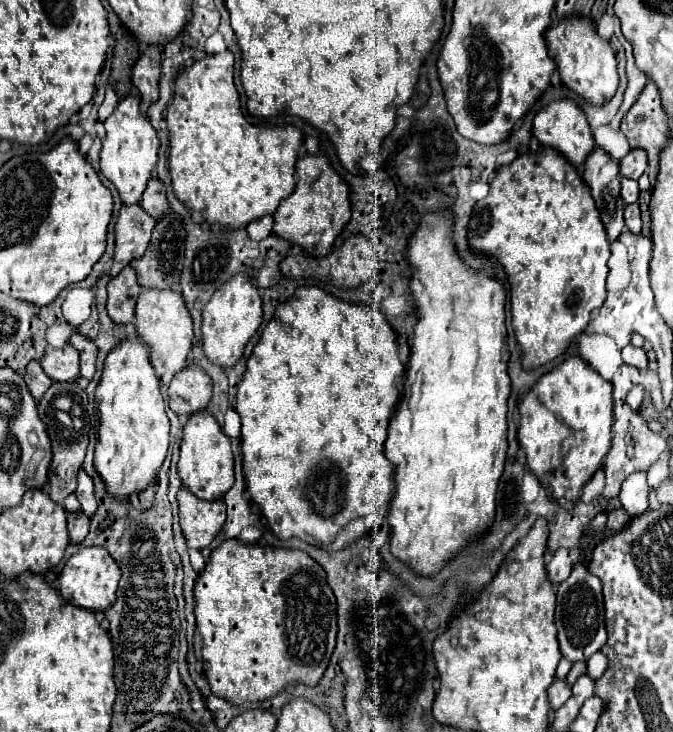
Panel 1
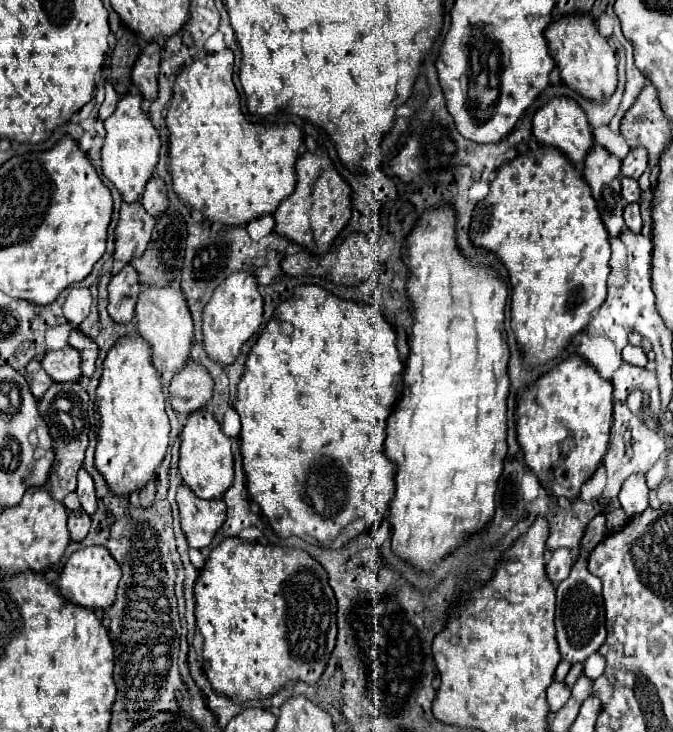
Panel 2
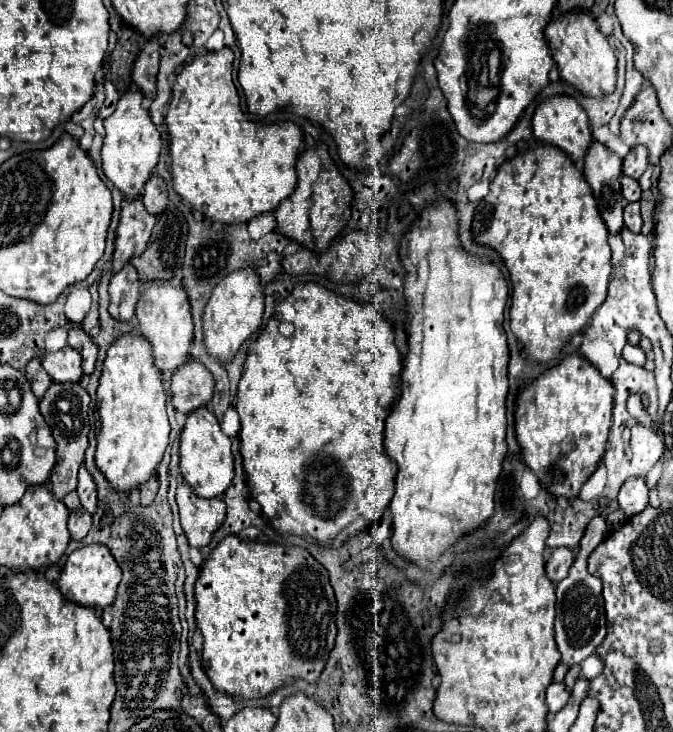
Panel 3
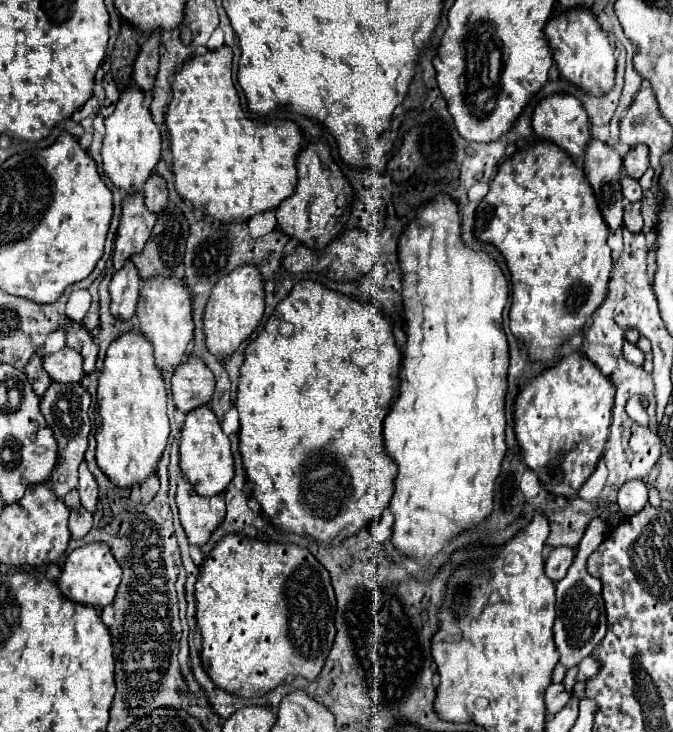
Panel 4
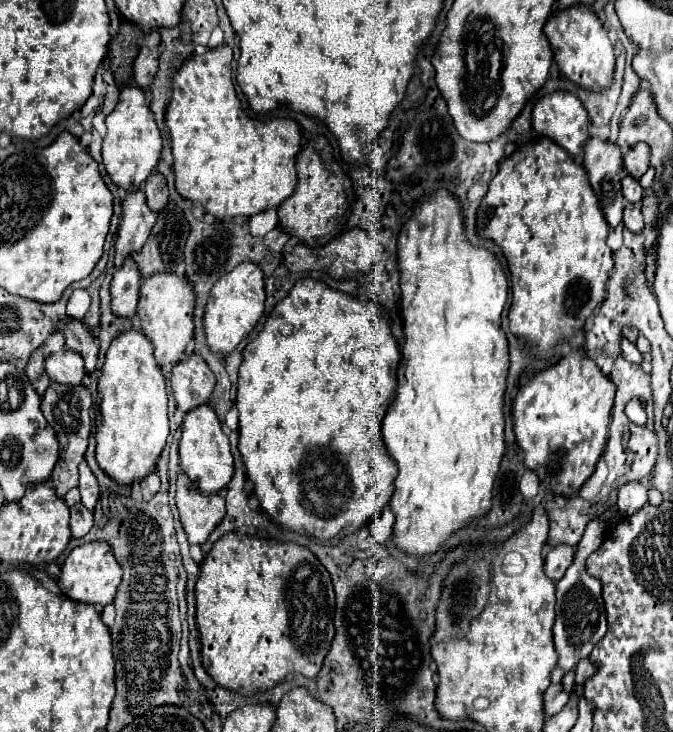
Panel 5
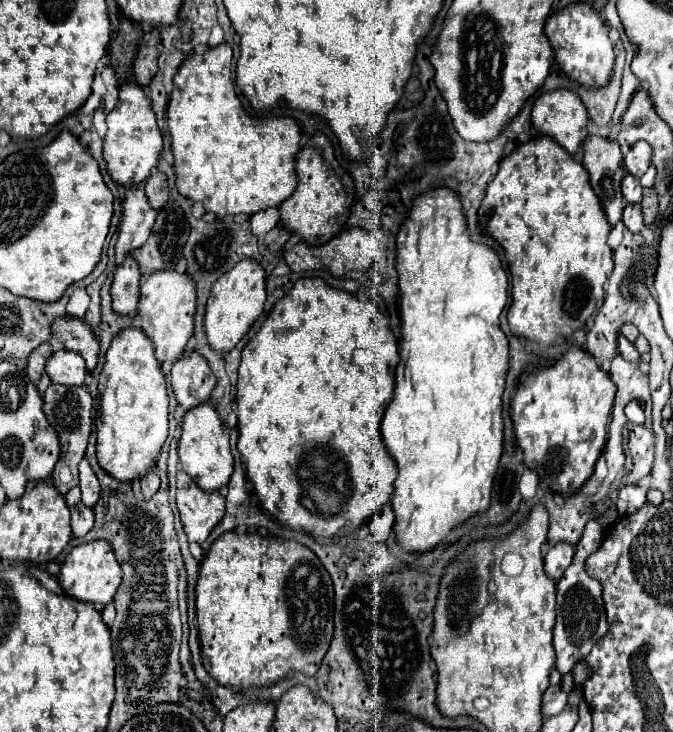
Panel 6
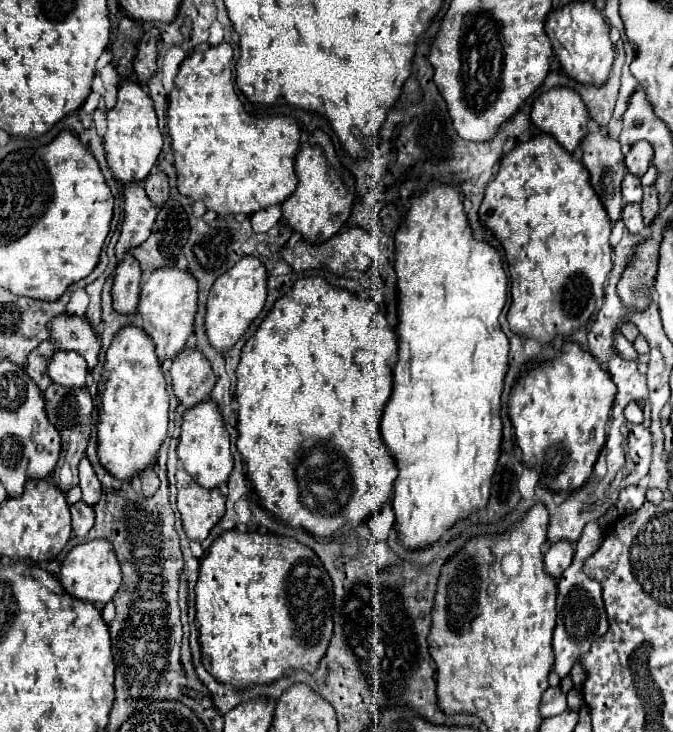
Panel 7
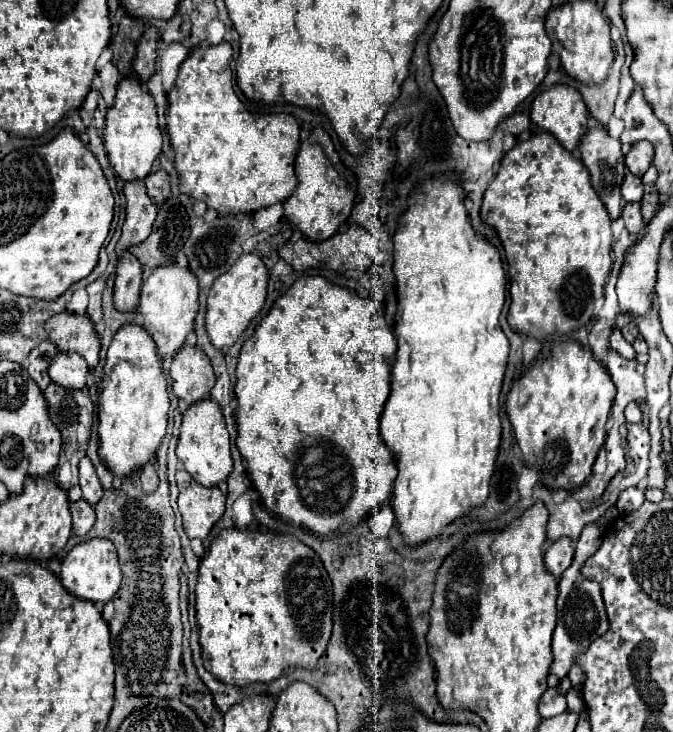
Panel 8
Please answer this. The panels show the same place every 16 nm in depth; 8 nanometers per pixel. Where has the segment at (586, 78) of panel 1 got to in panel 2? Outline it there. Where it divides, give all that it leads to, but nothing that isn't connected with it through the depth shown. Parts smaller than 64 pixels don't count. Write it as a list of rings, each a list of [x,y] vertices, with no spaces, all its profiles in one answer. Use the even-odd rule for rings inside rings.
[[[590,14],[560,16],[556,22],[550,22],[544,36],[548,40],[550,56],[560,70],[560,78],[578,94],[592,100],[602,100],[616,90],[618,78],[614,50],[610,48],[608,40],[598,32],[598,24]]]

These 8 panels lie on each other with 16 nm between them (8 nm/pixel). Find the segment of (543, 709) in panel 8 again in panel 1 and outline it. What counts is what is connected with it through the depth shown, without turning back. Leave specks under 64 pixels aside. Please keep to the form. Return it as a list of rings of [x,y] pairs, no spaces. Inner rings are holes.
[[[556,680],[550,688],[548,688],[548,702],[552,712],[556,712],[570,696],[570,686],[564,680]]]

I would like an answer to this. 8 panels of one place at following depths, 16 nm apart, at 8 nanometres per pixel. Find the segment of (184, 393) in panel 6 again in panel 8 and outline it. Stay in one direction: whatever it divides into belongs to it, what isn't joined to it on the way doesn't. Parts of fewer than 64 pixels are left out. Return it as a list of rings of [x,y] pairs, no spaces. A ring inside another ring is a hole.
[[[184,344],[176,354],[170,366],[172,390],[186,404],[202,400],[214,384],[214,372],[208,356],[198,346]]]

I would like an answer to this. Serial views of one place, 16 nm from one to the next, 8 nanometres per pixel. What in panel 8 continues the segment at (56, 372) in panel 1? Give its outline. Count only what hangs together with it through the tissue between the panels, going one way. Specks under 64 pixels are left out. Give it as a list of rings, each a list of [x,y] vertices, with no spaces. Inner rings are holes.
[[[60,352],[56,360],[52,360],[48,374],[54,384],[70,390],[80,390],[86,386],[86,378],[90,374],[88,364],[80,358],[80,354],[64,354]]]

